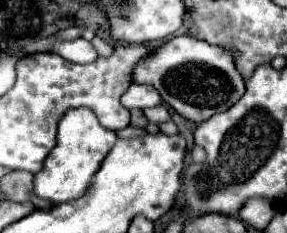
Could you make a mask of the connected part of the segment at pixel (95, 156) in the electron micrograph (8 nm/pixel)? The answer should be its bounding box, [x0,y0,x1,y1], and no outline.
[34,108,118,204]

